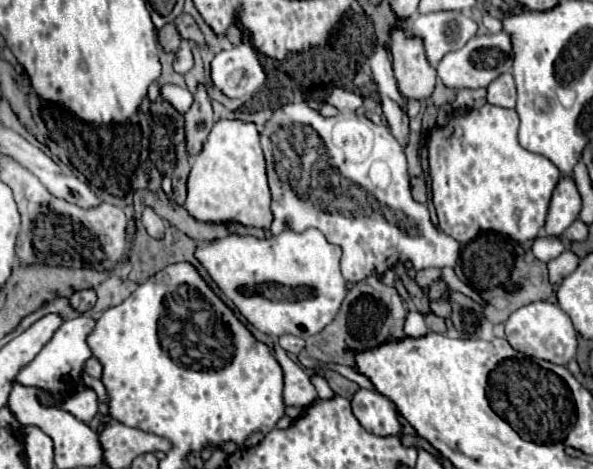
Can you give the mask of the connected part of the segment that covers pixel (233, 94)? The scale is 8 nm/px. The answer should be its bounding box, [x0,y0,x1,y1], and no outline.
[211,43,265,99]

